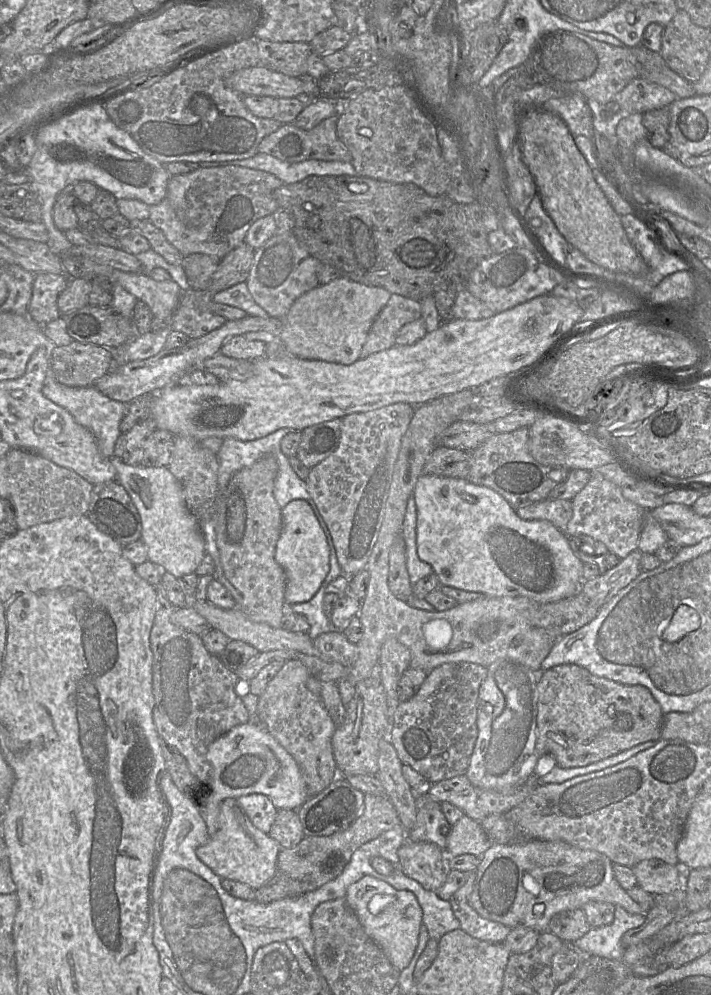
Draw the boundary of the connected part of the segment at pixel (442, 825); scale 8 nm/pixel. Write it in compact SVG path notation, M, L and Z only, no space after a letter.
M427 793L416 799L415 823L413 827L406 832L406 838L407 841L414 843L434 843L440 849L445 850L451 828L452 826L448 823L444 813L442 812L440 803L431 798L431 796Z

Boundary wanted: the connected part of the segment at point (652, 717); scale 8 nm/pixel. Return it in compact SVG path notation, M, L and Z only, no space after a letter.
M561 664L540 671L537 681L537 756L551 755L561 768L582 767L647 741L658 741L663 711L642 685L624 685L591 674L576 664Z

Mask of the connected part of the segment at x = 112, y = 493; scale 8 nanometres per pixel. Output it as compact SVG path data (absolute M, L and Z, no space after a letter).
M116 480L93 486L86 515L101 532L110 536L121 546L141 538L141 520L138 511L126 490Z

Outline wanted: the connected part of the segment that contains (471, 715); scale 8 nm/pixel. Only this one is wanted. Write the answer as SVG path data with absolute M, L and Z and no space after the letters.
M470 662L445 663L428 672L418 692L408 701L400 702L393 714L388 738L402 763L410 765L432 784L466 773L478 735L479 688L486 676L486 667Z

